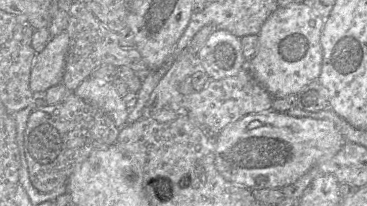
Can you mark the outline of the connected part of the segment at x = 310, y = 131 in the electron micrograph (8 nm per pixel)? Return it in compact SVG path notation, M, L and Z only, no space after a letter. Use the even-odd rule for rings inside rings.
M275 110L249 114L214 137L214 162L229 182L248 189L282 189L294 183L321 160L331 158L347 142L327 119L293 117Z

